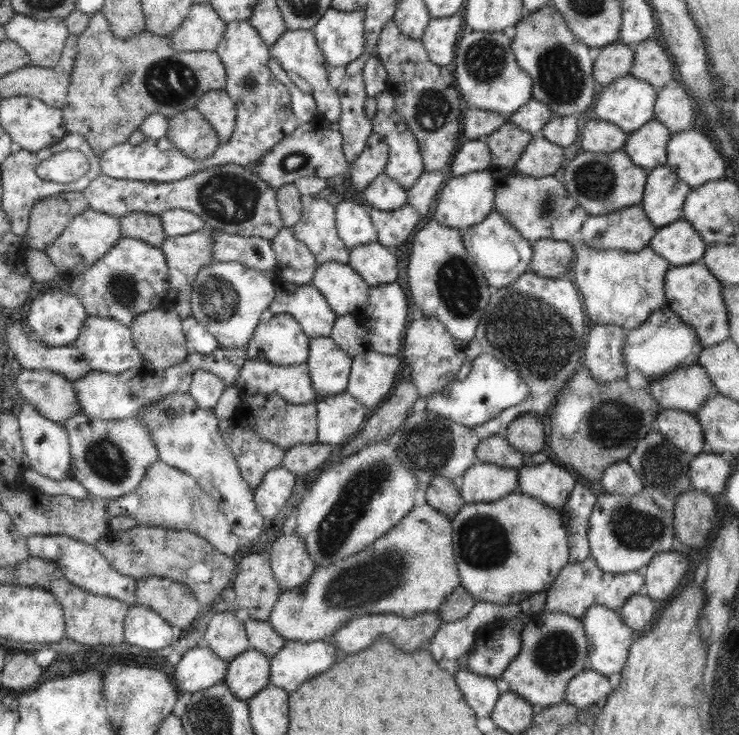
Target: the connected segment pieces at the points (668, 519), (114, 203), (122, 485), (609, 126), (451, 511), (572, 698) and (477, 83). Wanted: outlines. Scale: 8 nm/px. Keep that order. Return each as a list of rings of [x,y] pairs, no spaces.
[[[616,492],[600,494],[590,514],[588,540],[591,557],[596,564],[610,574],[643,572],[648,562],[658,552],[672,550],[675,538],[673,515],[644,494],[623,496]]]
[[[237,164],[210,167],[174,182],[127,181],[126,179],[112,178],[101,173],[98,178],[94,178],[90,182],[90,185],[82,194],[91,210],[116,218],[123,218],[130,212],[149,213],[159,216],[166,210],[181,209],[198,215],[207,228],[217,229],[232,235],[259,237],[270,242],[284,228],[277,210],[277,189],[262,181],[250,169]]]
[[[76,413],[64,423],[70,442],[70,479],[80,482],[90,496],[115,499],[142,483],[148,467],[159,459],[158,450],[140,420],[130,417],[107,421]]]
[[[597,118],[588,120],[582,130],[582,149],[594,153],[608,154],[623,150],[627,133],[615,124]]]
[[[434,478],[430,486],[424,490],[426,492],[427,504],[453,519],[455,514],[464,505],[464,500],[460,497],[457,483],[446,478]]]
[[[590,669],[570,680],[564,700],[582,710],[606,699],[612,692],[609,678]]]
[[[463,32],[455,50],[454,70],[457,89],[472,107],[508,117],[533,98],[531,78],[518,66],[511,39],[503,32]]]

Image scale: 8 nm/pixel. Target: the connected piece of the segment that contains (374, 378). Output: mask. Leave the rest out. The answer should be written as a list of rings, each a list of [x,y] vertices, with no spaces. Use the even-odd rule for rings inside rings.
[[[373,350],[352,357],[346,392],[366,408],[374,409],[386,400],[400,372],[398,356],[380,354]]]

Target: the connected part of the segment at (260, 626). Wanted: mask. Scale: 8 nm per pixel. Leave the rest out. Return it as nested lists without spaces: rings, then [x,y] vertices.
[[[247,619],[244,624],[250,648],[262,652],[268,658],[273,657],[286,644],[285,638],[269,622]]]

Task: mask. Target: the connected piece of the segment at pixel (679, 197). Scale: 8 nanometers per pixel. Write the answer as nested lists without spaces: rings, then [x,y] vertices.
[[[668,166],[648,170],[640,207],[656,228],[684,220],[683,207],[692,187]]]

